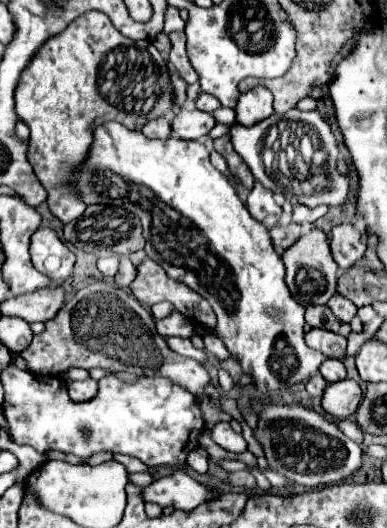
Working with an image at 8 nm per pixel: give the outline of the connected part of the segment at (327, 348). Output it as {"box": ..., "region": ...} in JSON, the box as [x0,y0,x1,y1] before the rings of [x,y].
{"box":[306,328,346,358],"region":[[[312,328],[306,334],[306,344],[328,358],[342,358],[346,354],[346,338],[322,328]]]}

